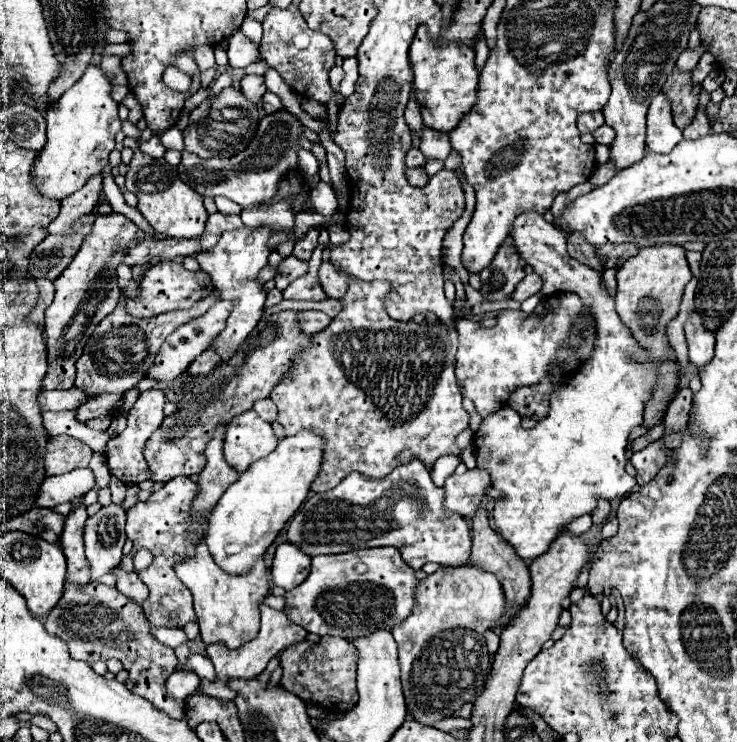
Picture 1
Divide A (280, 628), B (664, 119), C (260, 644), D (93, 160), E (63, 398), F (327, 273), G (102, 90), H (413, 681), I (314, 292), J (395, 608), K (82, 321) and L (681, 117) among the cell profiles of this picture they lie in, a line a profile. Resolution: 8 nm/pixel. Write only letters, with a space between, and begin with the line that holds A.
A C
B
D G
E
F
H
I
J
K
L

